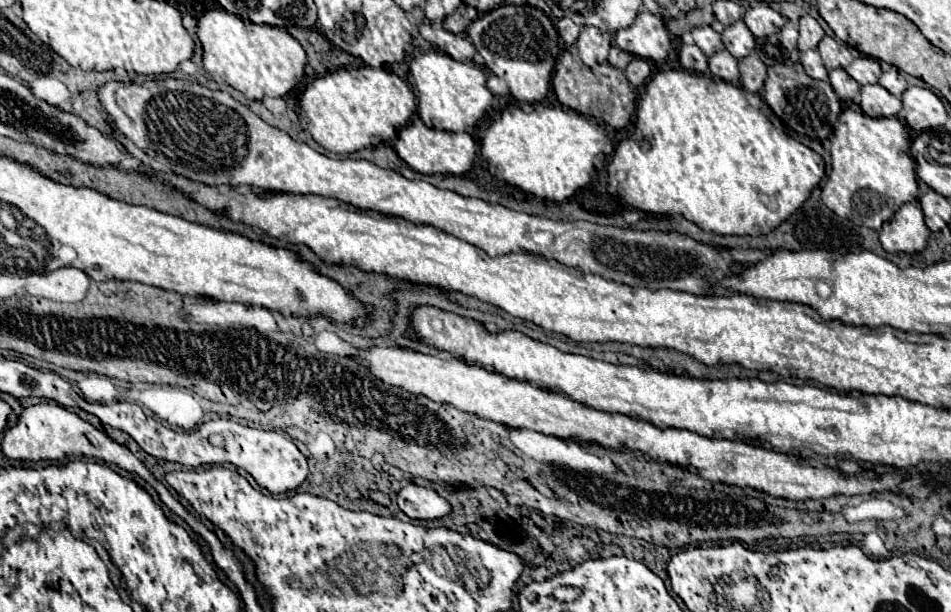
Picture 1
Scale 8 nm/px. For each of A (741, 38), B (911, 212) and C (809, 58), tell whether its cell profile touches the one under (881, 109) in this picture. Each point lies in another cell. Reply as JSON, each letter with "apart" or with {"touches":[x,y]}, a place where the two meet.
{"A":"apart","B":"apart","C":"apart"}

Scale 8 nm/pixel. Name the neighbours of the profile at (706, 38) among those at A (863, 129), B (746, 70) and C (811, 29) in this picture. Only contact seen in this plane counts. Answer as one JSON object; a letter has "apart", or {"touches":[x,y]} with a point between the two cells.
{"A":"apart","B":"apart","C":"apart"}

